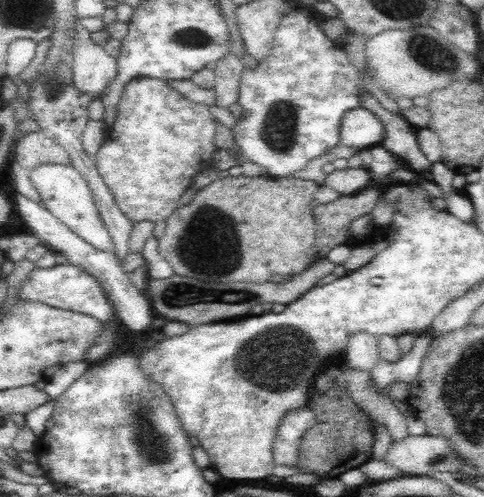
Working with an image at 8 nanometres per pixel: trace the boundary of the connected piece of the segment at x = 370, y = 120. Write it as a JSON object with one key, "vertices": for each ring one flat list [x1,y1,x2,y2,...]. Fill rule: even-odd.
{"vertices":[[356,108,344,114,340,124,340,144,348,148,355,148,357,152,378,146,385,138,384,124,379,121,377,115,366,108]]}

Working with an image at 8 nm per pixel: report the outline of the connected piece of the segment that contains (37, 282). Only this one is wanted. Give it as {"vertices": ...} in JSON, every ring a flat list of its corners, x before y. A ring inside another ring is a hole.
{"vertices":[[56,264,52,268,34,268,28,276,28,281,21,284,18,299,40,301,52,307,80,312,104,322,114,315,112,301,105,293,103,285,89,272,82,271,80,267,72,264]]}

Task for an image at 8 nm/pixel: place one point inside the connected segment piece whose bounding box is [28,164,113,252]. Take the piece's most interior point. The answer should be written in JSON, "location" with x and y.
{"location":[63,191]}

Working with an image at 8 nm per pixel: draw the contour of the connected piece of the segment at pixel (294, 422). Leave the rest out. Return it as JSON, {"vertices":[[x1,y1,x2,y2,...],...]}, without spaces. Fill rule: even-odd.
{"vertices":[[310,407,289,410,280,419,275,432,272,444,273,461,284,466,295,466,303,434,312,428,316,421,316,415]]}

